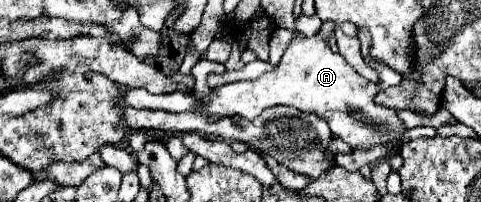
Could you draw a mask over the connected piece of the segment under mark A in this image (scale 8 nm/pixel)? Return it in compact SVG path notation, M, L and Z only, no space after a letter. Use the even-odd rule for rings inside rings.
M325 22L321 26L321 32L313 38L299 38L295 36L291 44L287 46L285 54L281 56L281 62L275 70L261 74L255 80L243 80L243 82L231 82L219 88L213 88L209 96L203 100L197 100L195 94L187 92L173 92L173 94L149 94L143 88L131 88L123 92L121 104L125 108L153 108L153 110L165 110L165 112L185 112L201 108L207 108L207 114L221 114L221 116L243 116L247 120L253 120L269 106L295 106L301 112L315 114L319 118L325 118L333 134L345 142L349 142L353 148L365 150L375 144L395 144L395 138L405 132L401 126L401 120L397 118L395 110L383 108L373 102L375 94L383 88L400 84L403 76L395 70L391 70L387 64L381 64L379 84L367 82L361 74L357 74L341 54L333 54L327 44L327 34L335 24Z

